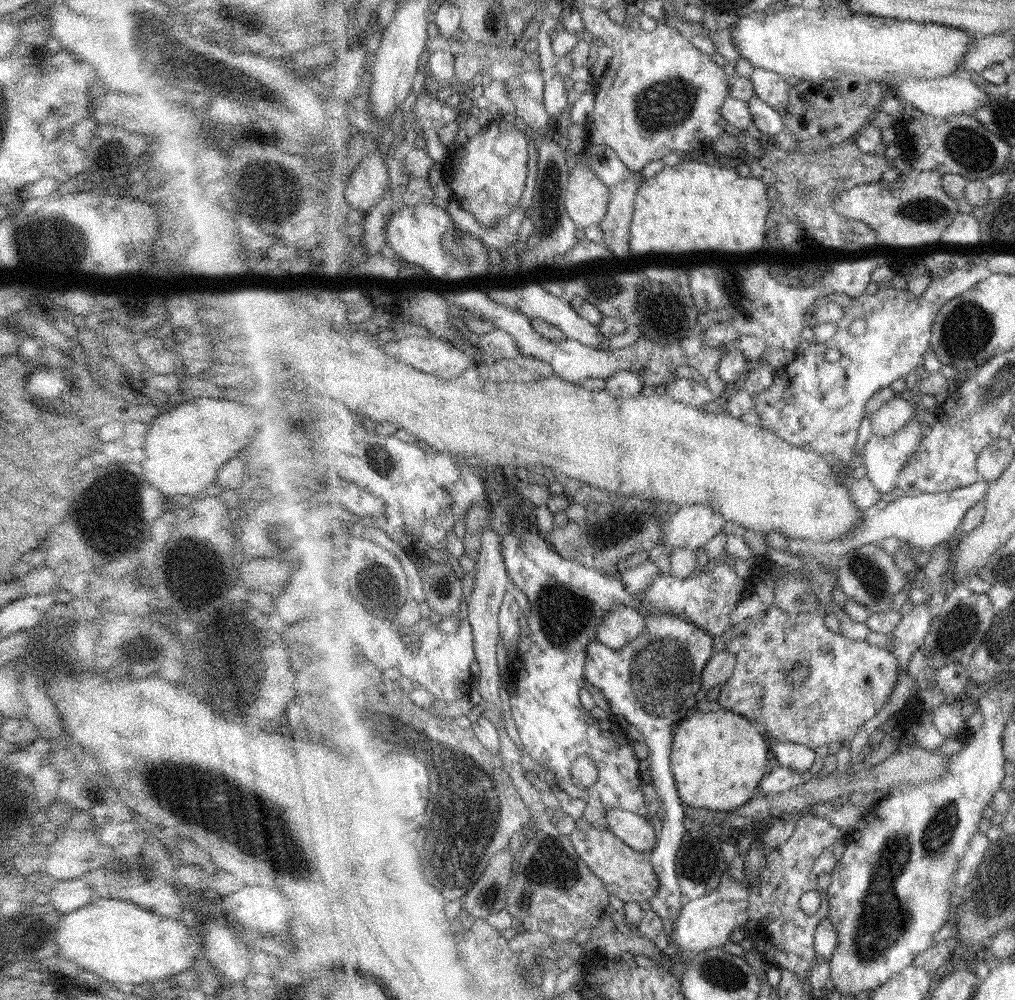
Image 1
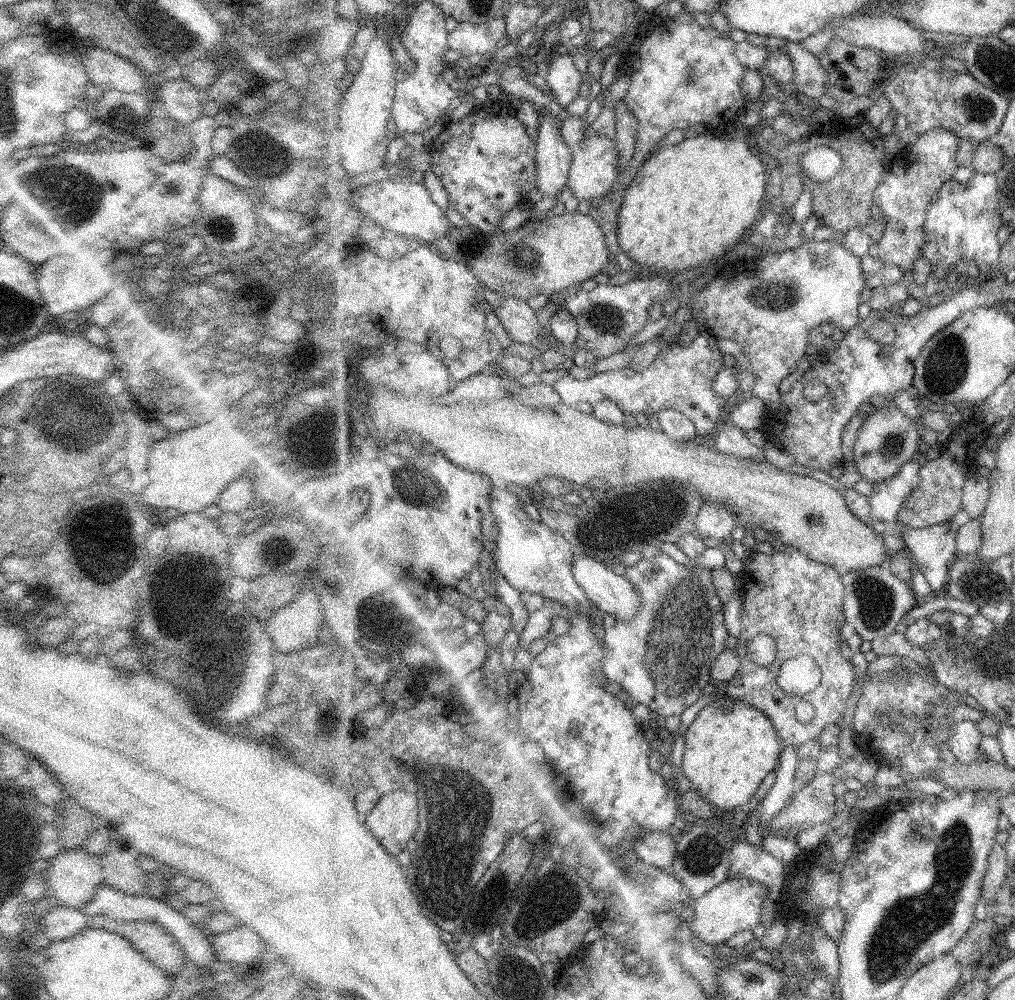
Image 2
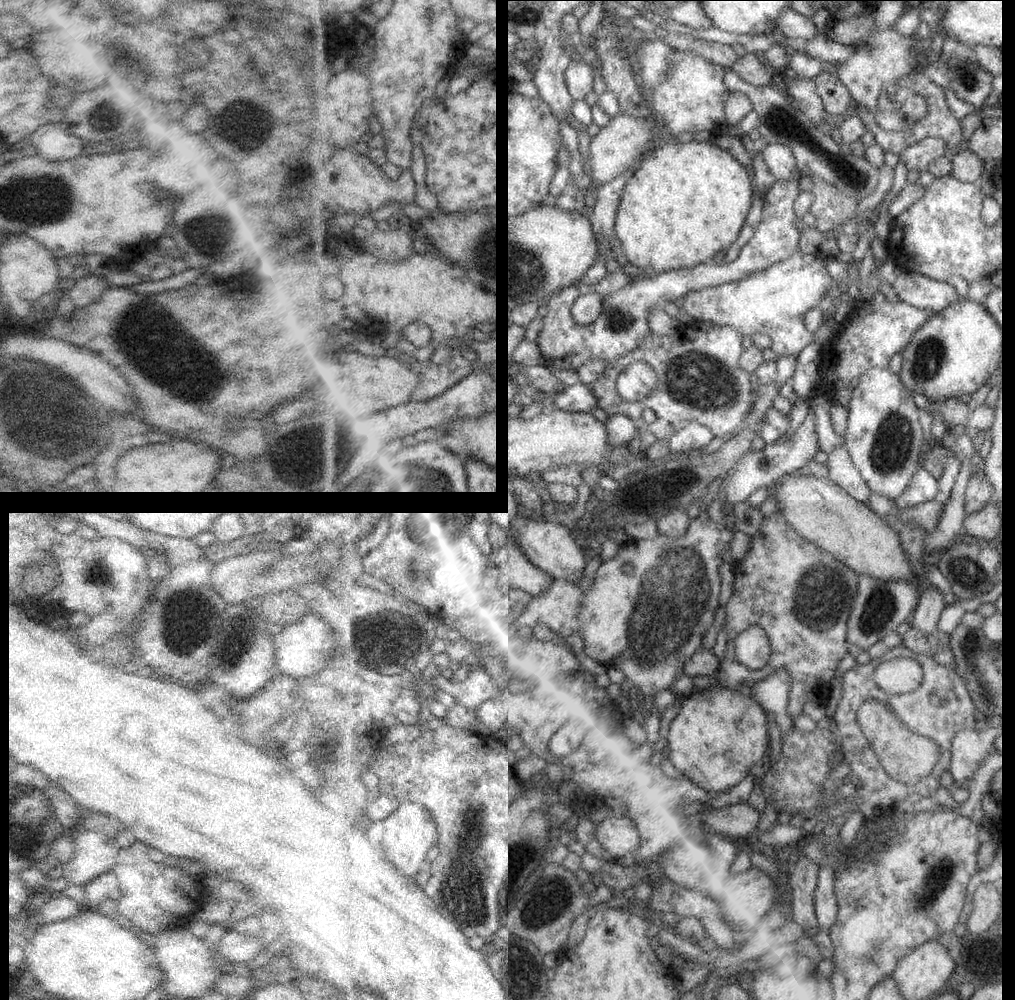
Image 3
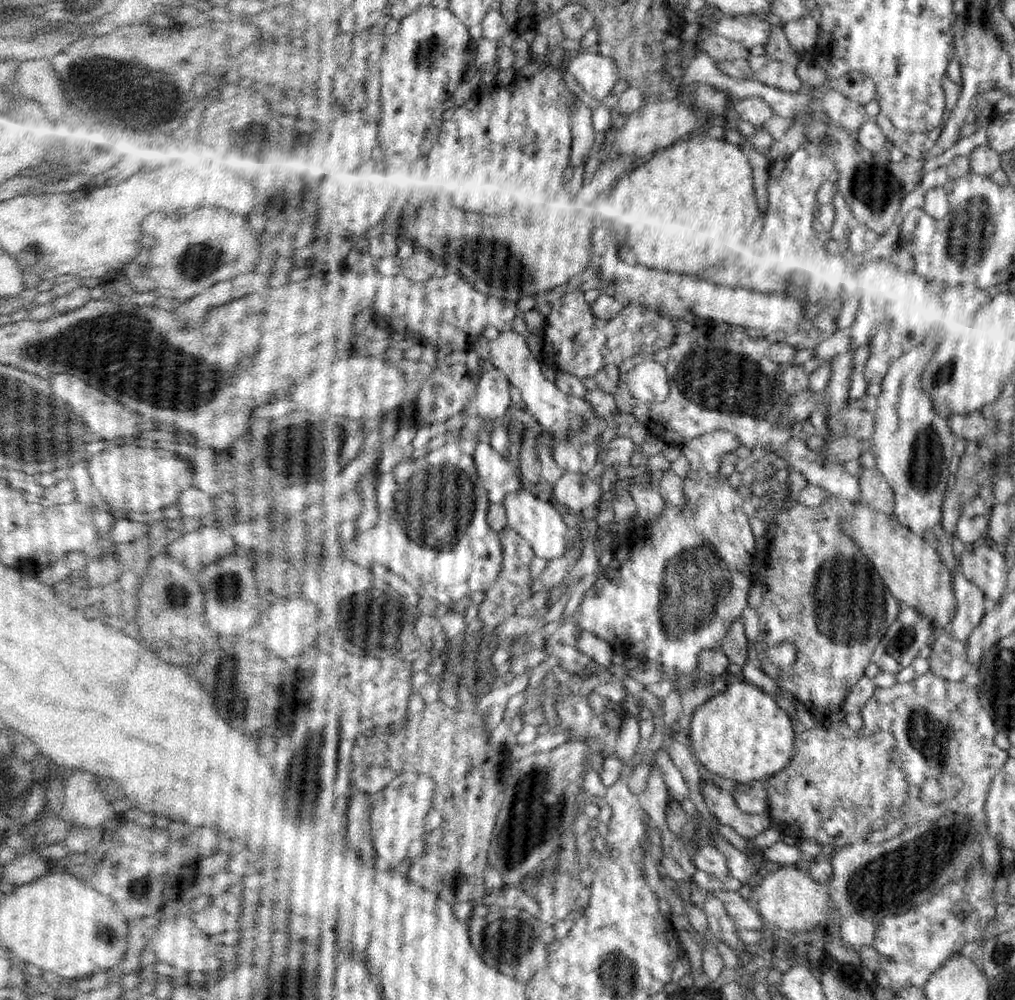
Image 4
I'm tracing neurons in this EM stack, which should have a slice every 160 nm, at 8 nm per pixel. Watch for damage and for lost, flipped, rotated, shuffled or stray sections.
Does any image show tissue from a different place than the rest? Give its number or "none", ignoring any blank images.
none

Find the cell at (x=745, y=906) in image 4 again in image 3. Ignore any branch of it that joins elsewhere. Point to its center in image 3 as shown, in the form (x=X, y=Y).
(x=667, y=897)

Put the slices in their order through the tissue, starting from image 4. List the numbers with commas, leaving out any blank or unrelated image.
4, 3, 2, 1

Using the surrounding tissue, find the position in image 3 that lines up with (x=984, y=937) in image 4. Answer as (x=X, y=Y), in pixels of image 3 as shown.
(x=957, y=908)

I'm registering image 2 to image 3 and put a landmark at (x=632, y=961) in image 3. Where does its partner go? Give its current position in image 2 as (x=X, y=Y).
(x=632, y=968)

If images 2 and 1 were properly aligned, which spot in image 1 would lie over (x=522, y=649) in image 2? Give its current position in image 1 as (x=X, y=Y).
(x=508, y=647)

